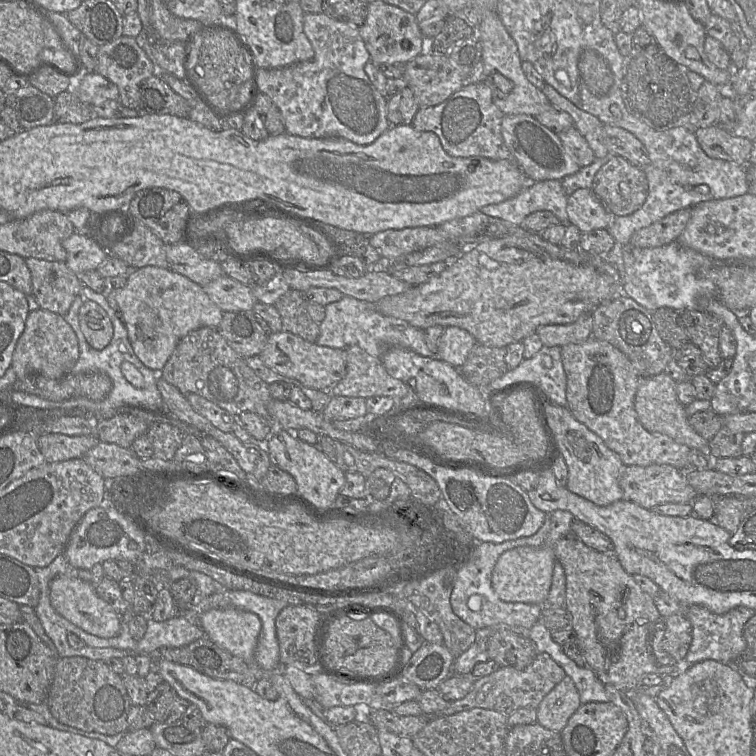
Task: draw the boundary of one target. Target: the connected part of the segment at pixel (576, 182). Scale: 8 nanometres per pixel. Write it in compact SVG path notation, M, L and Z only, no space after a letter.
M608 154L604 158L595 158L593 163L587 165L586 167L580 167L576 173L566 176L562 180L552 179L539 182L530 182L530 184L516 196L497 204L484 206L480 209L480 212L511 222L515 225L521 225L524 219L531 213L546 210L552 212L559 219L560 223L569 224L566 211L569 195L579 188L590 189L596 173L612 158L612 156L613 154Z

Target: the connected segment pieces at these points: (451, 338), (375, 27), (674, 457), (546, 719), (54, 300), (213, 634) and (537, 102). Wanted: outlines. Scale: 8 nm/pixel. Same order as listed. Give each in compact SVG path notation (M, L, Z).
M448 326L439 339L437 357L460 369L476 343L476 339L465 329Z
M384 1L368 3L366 20L358 30L371 61L376 65L407 63L424 53L427 46L415 15Z
M591 336L583 343L562 346L561 359L567 377L567 408L618 454L625 466L667 464L682 471L692 468L688 446L666 435L649 432L641 424L634 408L641 377L624 353L609 342Z
M566 675L540 702L536 709L537 722L560 733L580 705L578 690L573 680Z
M37 258L24 259L31 273L33 295L40 308L65 315L82 289L83 285L79 277L62 261L47 261Z
M235 607L213 608L200 614L198 624L219 647L253 664L262 627L256 614Z
M485 11L476 31L482 46L484 81L492 90L494 104L505 115L537 116L551 107L551 103L542 90L535 87L525 76L517 44L505 28L498 12Z

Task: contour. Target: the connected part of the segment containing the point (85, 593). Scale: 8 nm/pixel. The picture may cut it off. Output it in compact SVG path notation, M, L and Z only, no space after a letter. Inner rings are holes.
M57 576L50 583L50 603L62 617L100 638L111 638L121 630L121 617L96 591L95 586L75 577Z

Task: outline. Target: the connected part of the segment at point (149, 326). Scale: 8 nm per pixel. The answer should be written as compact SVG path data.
M145 266L130 269L126 285L111 289L111 292L135 355L155 372L163 369L184 336L202 327L218 327L224 314L201 285L170 268Z

